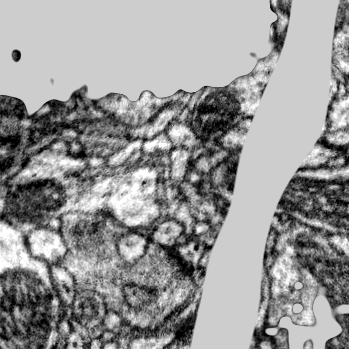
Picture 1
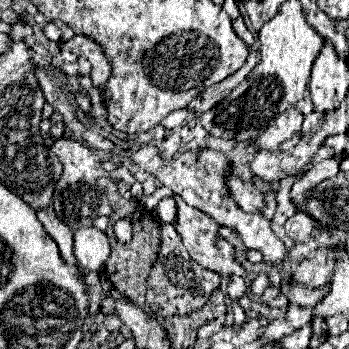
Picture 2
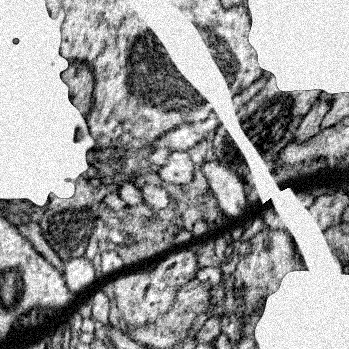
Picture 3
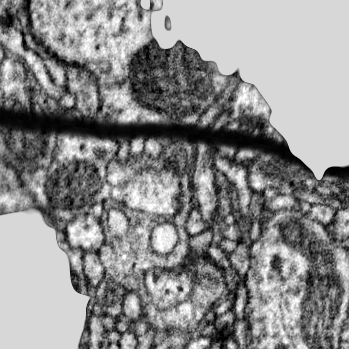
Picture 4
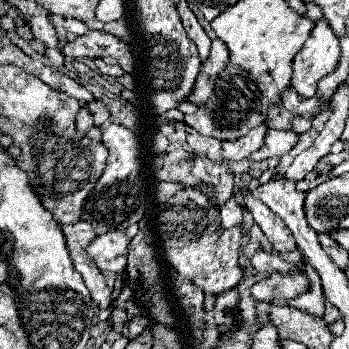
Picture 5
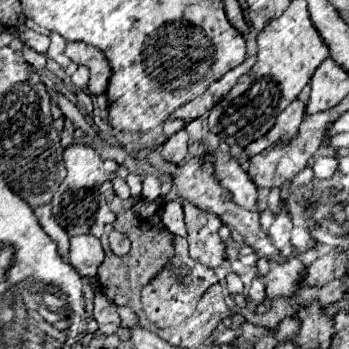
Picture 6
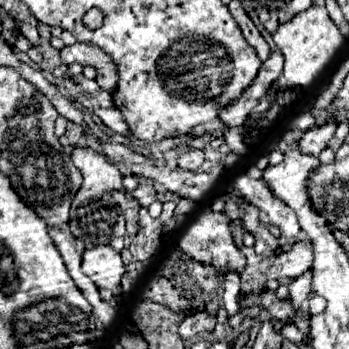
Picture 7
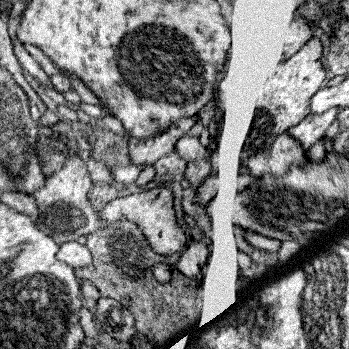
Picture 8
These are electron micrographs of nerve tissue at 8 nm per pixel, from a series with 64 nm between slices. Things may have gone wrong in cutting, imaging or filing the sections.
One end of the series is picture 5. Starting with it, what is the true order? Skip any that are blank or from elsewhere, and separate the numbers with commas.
5, 7, 2, 6, 3, 4, 1, 8

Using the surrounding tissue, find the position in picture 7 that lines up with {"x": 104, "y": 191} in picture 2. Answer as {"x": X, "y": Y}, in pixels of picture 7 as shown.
{"x": 120, "y": 208}

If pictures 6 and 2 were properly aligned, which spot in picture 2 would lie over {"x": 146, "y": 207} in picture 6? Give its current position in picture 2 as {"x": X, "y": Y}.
{"x": 146, "y": 201}

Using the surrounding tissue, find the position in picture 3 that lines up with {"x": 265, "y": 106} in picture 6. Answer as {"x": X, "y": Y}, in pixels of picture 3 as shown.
{"x": 283, "y": 117}

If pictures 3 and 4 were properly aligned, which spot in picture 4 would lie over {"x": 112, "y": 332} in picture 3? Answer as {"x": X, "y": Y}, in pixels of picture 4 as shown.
{"x": 142, "y": 323}

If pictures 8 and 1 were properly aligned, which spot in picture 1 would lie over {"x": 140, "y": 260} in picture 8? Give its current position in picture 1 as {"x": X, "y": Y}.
{"x": 112, "y": 237}

